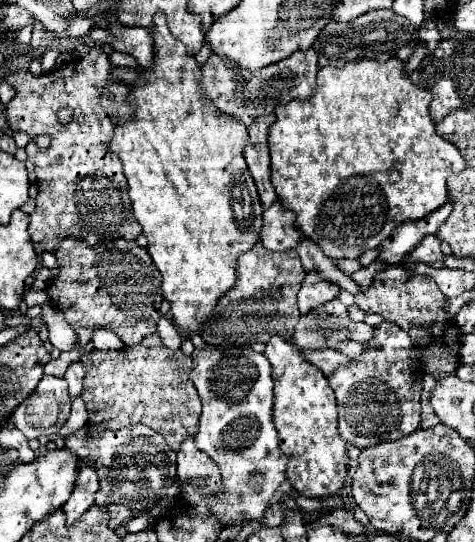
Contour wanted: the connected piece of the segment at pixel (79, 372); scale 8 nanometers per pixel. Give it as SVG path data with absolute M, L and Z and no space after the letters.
M73 362L69 368L67 368L67 382L69 382L69 394L75 398L81 394L81 388L83 388L83 376L85 376L85 368L81 362Z

